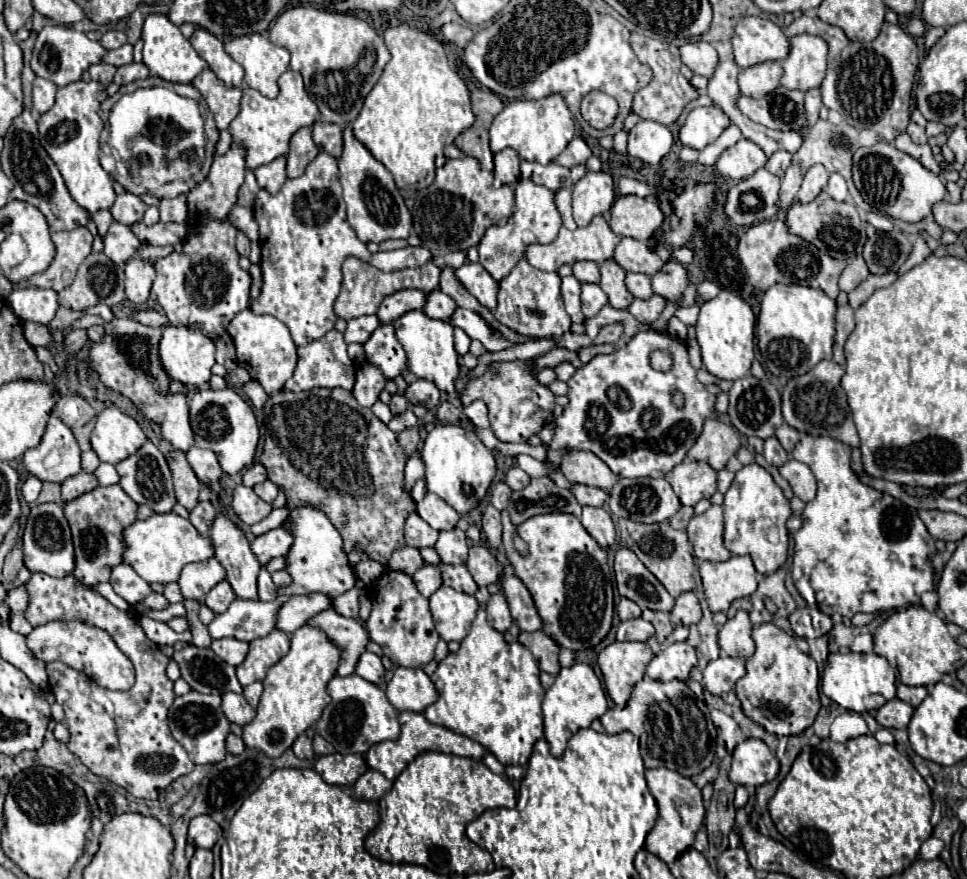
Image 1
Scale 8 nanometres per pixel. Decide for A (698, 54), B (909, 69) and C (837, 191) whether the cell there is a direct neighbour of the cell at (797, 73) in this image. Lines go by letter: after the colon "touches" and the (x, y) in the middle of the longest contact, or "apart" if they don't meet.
A: apart
B: touches (827, 50)
C: apart

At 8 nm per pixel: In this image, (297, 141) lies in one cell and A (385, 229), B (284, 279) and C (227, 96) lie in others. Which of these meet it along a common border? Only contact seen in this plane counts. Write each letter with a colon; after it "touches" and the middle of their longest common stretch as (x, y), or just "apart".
A: apart
B: touches (306, 166)
C: apart

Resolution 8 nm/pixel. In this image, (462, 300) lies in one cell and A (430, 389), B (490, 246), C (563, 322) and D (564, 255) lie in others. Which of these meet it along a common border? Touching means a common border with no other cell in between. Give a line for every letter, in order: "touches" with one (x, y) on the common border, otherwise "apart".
A: apart
B: apart
C: touches (510, 328)
D: apart

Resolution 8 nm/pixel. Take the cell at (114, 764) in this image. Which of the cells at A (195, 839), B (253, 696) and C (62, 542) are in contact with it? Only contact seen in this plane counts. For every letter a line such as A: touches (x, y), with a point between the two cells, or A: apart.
A: apart
B: apart
C: touches (50, 575)

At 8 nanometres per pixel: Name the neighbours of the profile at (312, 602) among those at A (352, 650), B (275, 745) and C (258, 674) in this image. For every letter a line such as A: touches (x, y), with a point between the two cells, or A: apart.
A: touches (316, 614)
B: touches (298, 628)
C: touches (282, 630)

